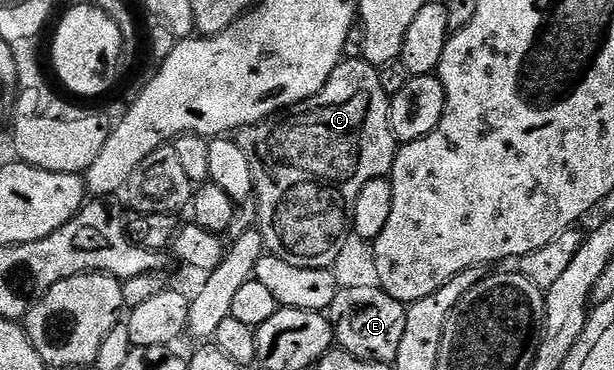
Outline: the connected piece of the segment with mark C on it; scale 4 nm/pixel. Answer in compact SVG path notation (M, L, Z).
M345 59L314 97L308 97L292 111L268 123L251 125L236 134L239 147L247 153L247 159L251 159L257 202L256 228L261 230L266 250L272 256L294 267L332 269L344 238L351 233L349 210L359 199L359 191L363 191L367 183L389 177L393 172L399 143L391 131L389 98L380 82L378 66L364 59Z

